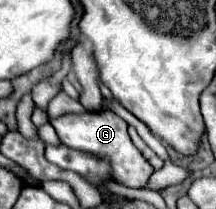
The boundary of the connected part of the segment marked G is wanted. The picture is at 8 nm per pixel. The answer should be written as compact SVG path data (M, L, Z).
M100 111L100 113L82 113L82 115L60 115L50 121L50 125L56 129L60 141L72 149L88 151L98 157L104 157L110 163L112 175L118 183L126 187L146 187L150 175L154 173L152 165L142 157L142 153L134 147L130 135L128 135L128 125L122 121L116 113L112 111Z

